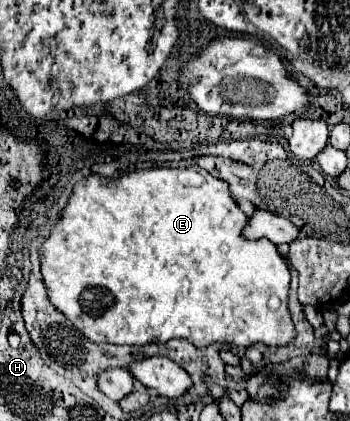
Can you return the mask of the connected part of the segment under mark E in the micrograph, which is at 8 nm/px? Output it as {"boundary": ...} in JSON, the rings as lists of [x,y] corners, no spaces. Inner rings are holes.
{"boundary":[[[193,166],[191,170],[199,170],[203,182],[197,184],[181,184],[179,182],[179,168],[143,168],[119,178],[105,178],[99,174],[91,174],[79,180],[73,186],[67,206],[61,210],[57,224],[53,226],[49,238],[39,246],[39,260],[41,260],[41,274],[47,288],[47,296],[51,304],[61,310],[73,326],[77,326],[91,342],[109,342],[109,344],[151,344],[151,342],[167,342],[173,338],[185,338],[195,346],[209,346],[215,342],[227,342],[239,348],[247,348],[255,342],[263,342],[265,346],[287,346],[295,338],[295,328],[287,310],[287,294],[289,294],[289,268],[279,256],[273,242],[261,238],[259,242],[245,240],[241,230],[247,222],[247,216],[239,210],[229,194],[229,186],[217,178],[213,178],[207,170]],[[275,296],[279,300],[277,306],[269,306],[269,298]]]}

